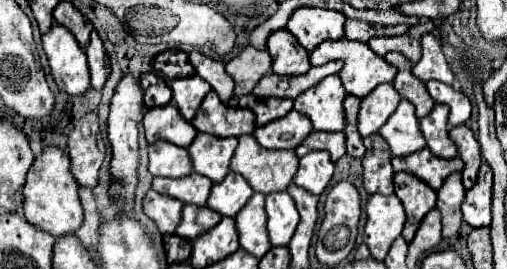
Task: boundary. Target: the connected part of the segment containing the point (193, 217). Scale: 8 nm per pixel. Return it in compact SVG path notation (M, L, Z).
M186 204L182 212L182 222L176 228L176 234L186 240L196 240L200 234L210 230L222 220L222 216L206 206L194 206Z

